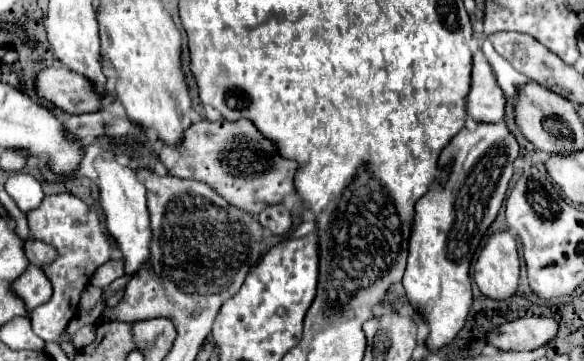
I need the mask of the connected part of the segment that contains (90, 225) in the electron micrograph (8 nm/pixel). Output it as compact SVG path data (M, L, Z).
M68 193L46 197L38 209L28 213L28 225L34 239L54 245L60 255L54 263L44 267L44 273L54 287L52 299L48 303L38 305L30 313L34 333L44 341L58 341L60 333L66 329L70 319L76 317L78 313L78 299L82 289L86 287L94 271L102 263L112 259L112 241L96 211L92 211L84 201Z

